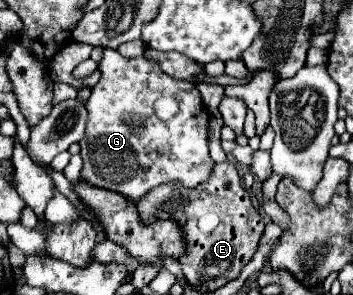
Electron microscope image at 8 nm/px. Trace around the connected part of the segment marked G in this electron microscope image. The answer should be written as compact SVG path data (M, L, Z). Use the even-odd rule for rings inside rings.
M102 49L102 61L100 61L102 77L94 85L92 95L88 99L88 123L86 123L86 135L80 141L80 155L84 159L82 167L82 177L104 189L118 191L134 201L144 197L150 189L162 185L162 183L172 183L180 181L184 187L196 187L212 175L212 157L208 153L208 121L210 113L202 105L200 91L196 89L194 83L186 81L176 81L174 77L168 77L156 63L136 57L136 59L126 59L114 49ZM170 95L178 101L180 111L176 117L162 121L154 113L154 101L158 97Z

